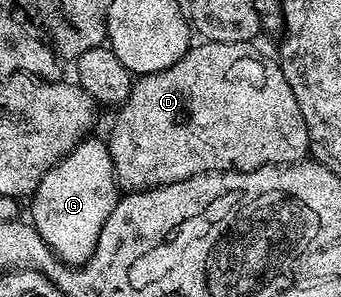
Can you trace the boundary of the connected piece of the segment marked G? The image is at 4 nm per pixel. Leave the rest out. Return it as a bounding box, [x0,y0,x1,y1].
[29,135,121,263]

